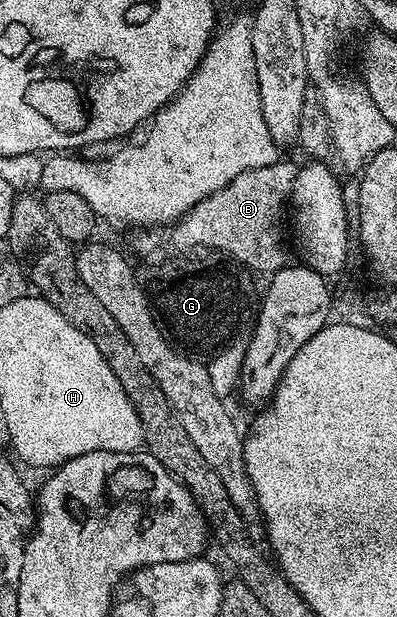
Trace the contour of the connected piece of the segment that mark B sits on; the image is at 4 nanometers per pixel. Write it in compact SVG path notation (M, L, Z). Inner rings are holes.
M279 160L268 164L264 168L252 168L248 172L240 172L232 184L220 188L212 196L208 196L186 214L185 218L179 218L169 228L161 232L138 232L134 238L134 250L140 257L146 258L149 254L158 254L161 250L194 250L197 246L203 246L206 250L219 250L227 254L227 259L233 260L239 266L245 266L251 272L263 270L266 276L281 270L287 265L286 246L288 250L288 238L282 235L282 217L288 214L288 203L291 201L293 182L296 180L299 167L285 160Z

